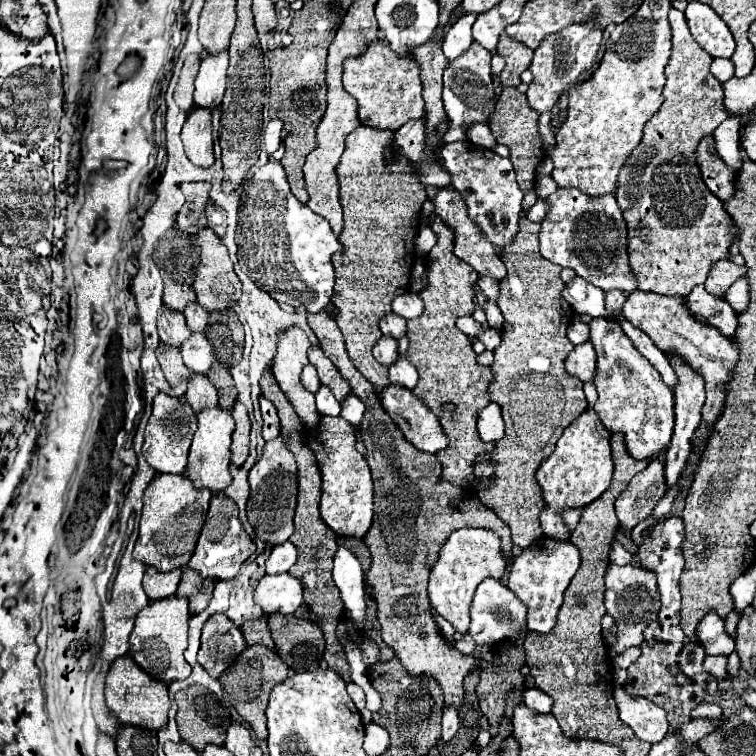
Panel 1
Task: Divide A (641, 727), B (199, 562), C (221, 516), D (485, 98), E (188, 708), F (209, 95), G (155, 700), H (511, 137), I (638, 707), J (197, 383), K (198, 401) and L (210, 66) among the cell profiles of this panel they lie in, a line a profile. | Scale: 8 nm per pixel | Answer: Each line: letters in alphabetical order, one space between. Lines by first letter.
A I
B C
D
E
F L
G
H
J K

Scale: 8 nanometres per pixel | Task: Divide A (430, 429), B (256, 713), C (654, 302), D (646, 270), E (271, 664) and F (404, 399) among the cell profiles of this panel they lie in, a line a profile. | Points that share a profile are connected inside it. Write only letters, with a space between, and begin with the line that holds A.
A F
B E
C
D

